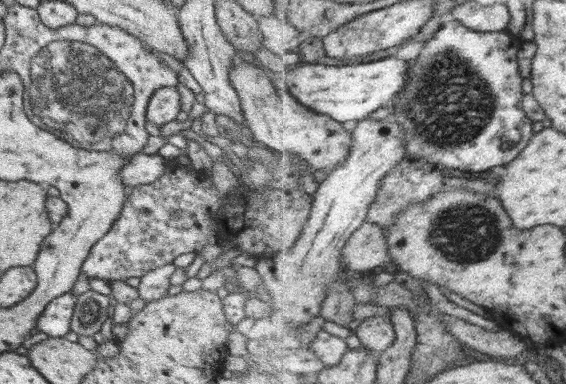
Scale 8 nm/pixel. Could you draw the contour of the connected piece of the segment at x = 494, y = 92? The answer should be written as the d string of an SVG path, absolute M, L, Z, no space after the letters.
M453 20L427 38L422 54L410 66L410 82L393 101L391 116L401 127L408 157L462 172L484 172L512 162L528 146L534 134L532 122L522 110L522 76L518 66L521 40L506 31L478 32Z

